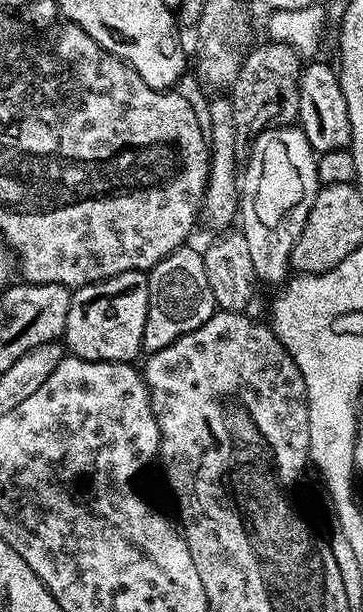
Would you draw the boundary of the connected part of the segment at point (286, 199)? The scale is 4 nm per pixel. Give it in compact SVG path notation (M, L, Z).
M283 123L257 134L250 142L251 154L247 157L247 170L241 173L241 231L249 243L249 255L253 255L253 271L260 282L279 287L288 280L291 251L297 239L303 233L309 211L315 202L315 194L319 192L319 176L317 175L317 154L311 148L309 139L303 130L291 123Z

